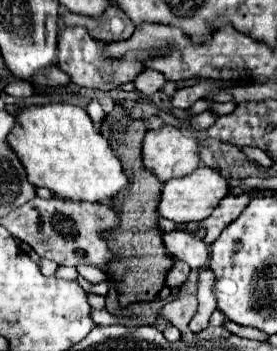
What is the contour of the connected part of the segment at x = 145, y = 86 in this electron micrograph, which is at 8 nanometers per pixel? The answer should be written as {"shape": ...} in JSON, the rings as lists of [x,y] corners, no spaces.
{"shape":[[[145,69],[143,73],[139,73],[139,77],[135,79],[135,89],[141,91],[145,97],[151,97],[153,93],[157,93],[163,85],[167,83],[165,75],[155,71],[155,69]]]}

